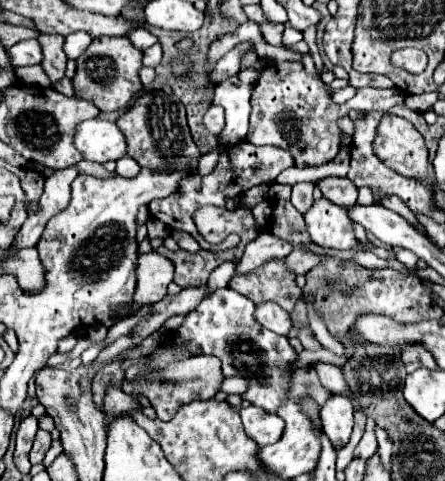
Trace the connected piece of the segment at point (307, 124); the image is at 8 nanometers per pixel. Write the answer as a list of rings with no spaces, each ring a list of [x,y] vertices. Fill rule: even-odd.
[[[282,62],[282,64],[268,64],[258,74],[256,88],[252,92],[252,112],[250,112],[250,130],[246,140],[254,146],[278,146],[288,150],[298,168],[306,166],[322,166],[336,158],[340,150],[342,130],[338,120],[348,116],[350,110],[390,110],[396,104],[402,104],[404,96],[398,88],[362,88],[356,96],[342,104],[334,104],[328,96],[328,90],[320,78],[310,78],[304,72],[302,62]]]

